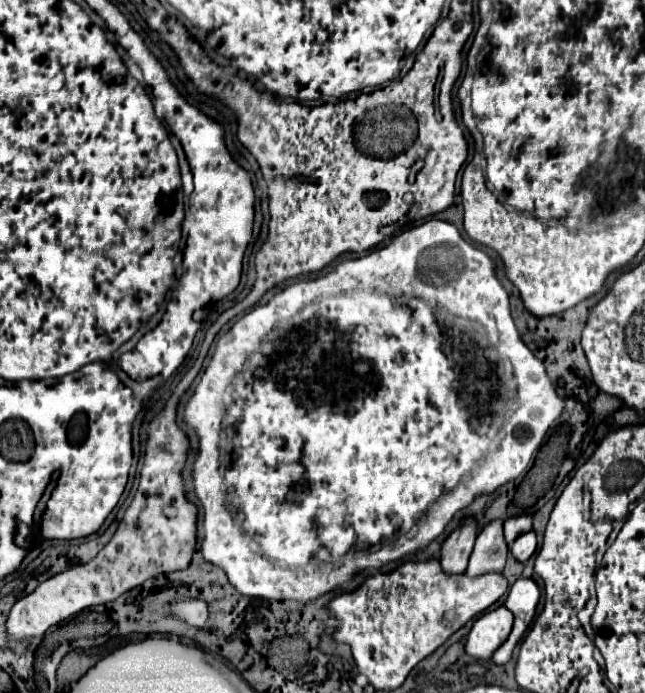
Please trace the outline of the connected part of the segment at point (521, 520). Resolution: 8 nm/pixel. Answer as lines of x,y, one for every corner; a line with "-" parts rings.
527,511
517,513
517,515
511,515
511,517
505,521
505,539
507,539
507,543
511,545
511,541
513,541
517,535
531,531
531,523
533,523
533,517
531,517
531,513
527,513

